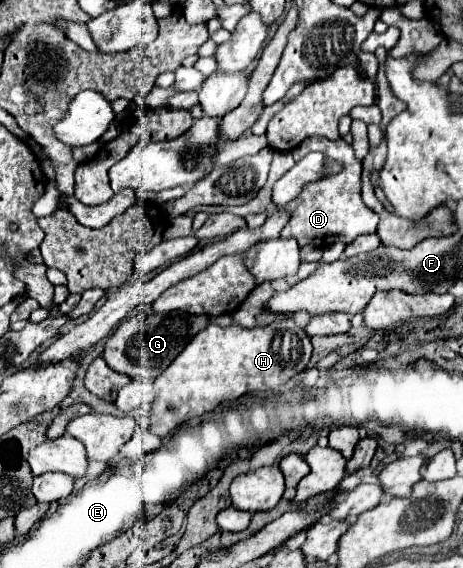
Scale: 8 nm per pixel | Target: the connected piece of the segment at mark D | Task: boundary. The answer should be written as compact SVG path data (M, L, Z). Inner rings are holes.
M309 137L305 139L297 149L317 149L327 159L337 161L341 165L339 173L327 173L319 181L311 181L303 187L301 195L293 199L291 203L277 207L279 211L289 213L289 221L281 231L281 237L297 237L301 245L313 245L313 247L327 247L337 241L351 243L361 235L371 235L377 229L379 215L371 211L361 201L361 161L355 155L353 145L347 145L343 139L329 141L323 137Z

